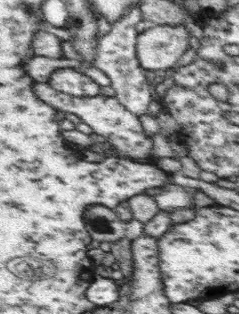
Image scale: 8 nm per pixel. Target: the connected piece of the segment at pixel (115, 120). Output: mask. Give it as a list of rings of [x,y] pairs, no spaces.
[[[38,82],[33,84],[33,91],[36,92],[37,97],[42,102],[53,106],[54,109],[79,116],[81,122],[85,122],[92,128],[93,133],[107,138],[106,142],[111,144],[118,156],[124,156],[124,158],[127,158],[127,156],[130,156],[130,158],[153,158],[151,155],[153,137],[149,139],[145,136],[139,117],[123,107],[116,97],[109,98],[109,96],[102,95],[97,97],[73,97],[55,90],[47,83]]]

